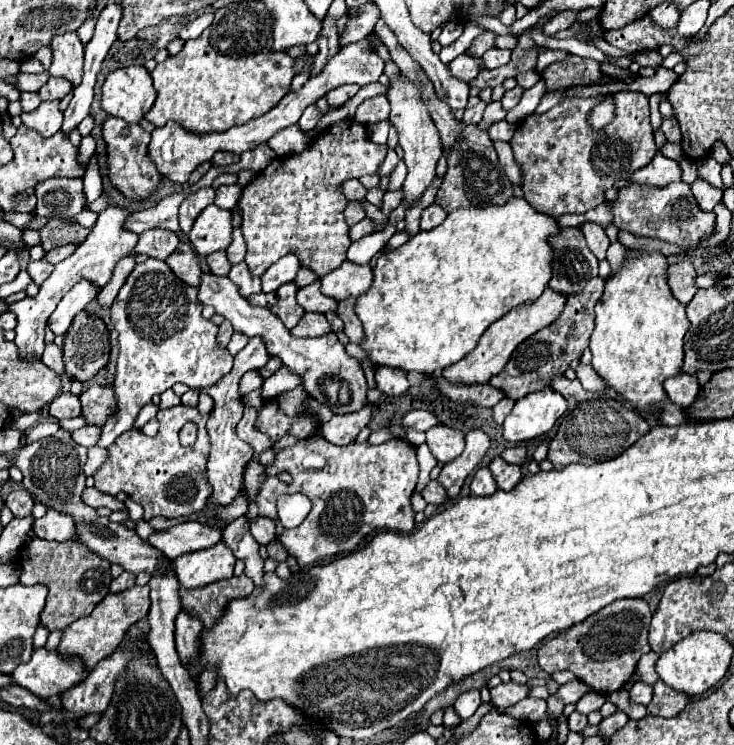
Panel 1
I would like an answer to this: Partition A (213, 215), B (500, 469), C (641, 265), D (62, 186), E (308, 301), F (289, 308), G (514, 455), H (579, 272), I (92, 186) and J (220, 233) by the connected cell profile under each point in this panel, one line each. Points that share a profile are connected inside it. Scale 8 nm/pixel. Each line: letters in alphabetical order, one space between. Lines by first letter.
A J
B
C
D
E
F
G
H
I

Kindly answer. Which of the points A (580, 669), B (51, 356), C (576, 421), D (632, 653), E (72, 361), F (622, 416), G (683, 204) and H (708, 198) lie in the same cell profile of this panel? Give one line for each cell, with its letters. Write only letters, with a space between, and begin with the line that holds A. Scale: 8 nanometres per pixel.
A D
B
C F
E
G
H

